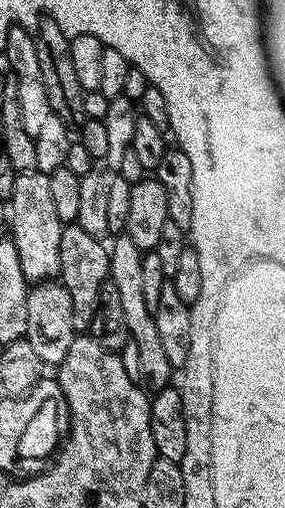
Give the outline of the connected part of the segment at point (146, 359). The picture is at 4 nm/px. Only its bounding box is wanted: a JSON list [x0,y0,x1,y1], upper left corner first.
[108,233,175,392]

